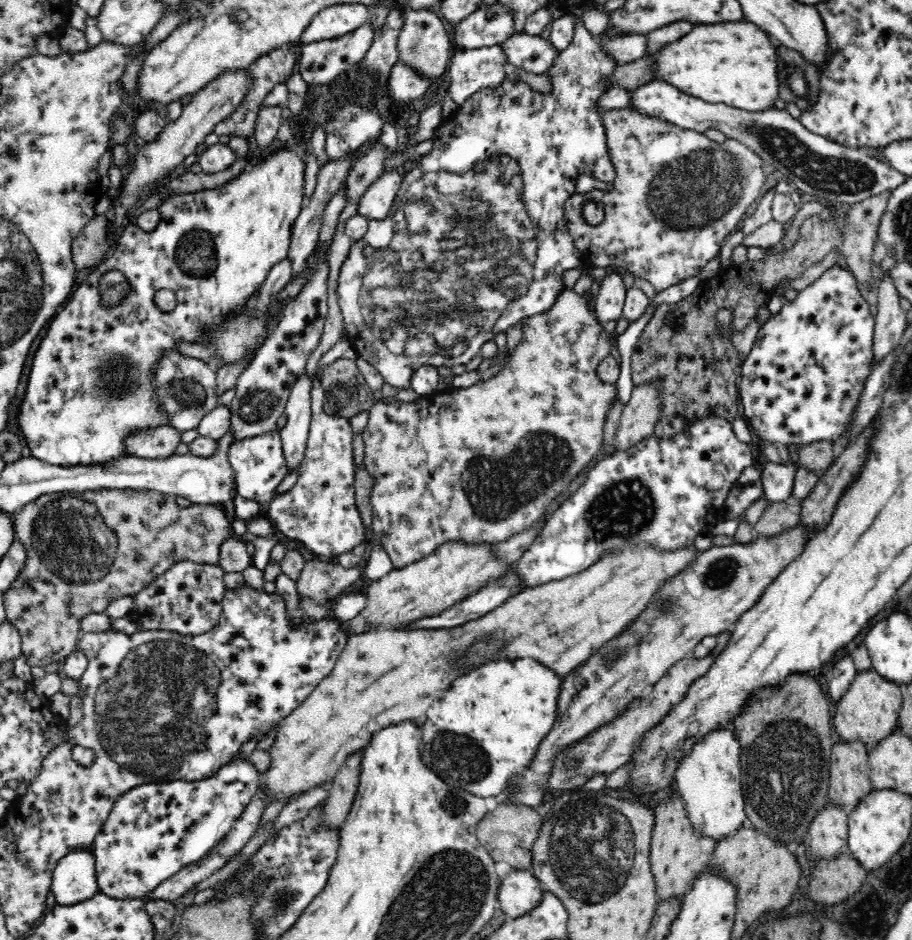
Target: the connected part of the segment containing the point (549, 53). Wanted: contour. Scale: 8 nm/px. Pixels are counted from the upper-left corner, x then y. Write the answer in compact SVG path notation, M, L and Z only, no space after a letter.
M525 32L512 35L505 44L506 60L526 72L542 74L546 72L559 56L559 49L550 40L540 35L532 36Z

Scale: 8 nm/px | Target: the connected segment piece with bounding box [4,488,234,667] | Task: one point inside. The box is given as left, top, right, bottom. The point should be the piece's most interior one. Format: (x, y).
(85, 550)

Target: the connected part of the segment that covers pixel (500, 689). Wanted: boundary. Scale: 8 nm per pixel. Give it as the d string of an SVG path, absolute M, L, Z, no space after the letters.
M529 658L492 661L468 670L452 681L444 698L427 708L426 720L420 725L420 760L452 788L480 798L502 793L507 782L531 762L540 740L552 730L562 678Z

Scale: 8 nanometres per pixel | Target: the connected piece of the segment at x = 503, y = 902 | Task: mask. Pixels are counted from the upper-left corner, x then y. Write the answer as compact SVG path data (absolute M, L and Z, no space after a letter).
M512 869L499 878L497 900L507 918L525 914L539 903L542 888L529 870Z

